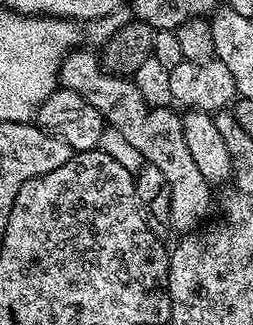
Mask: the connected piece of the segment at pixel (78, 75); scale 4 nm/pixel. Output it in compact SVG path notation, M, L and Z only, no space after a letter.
M73 50L69 52L68 57L64 59L64 65L60 68L58 84L61 88L69 88L78 94L82 94L82 98L86 98L86 102L90 102L90 106L94 106L94 110L98 110L105 121L116 131L122 134L122 138L126 138L126 142L130 142L130 146L134 146L134 150L138 150L138 154L145 161L148 160L153 164L155 171L162 177L163 183L167 184L170 190L170 218L172 219L171 227L177 228L177 233L184 234L203 218L211 206L210 185L207 180L202 178L202 170L198 170L198 166L194 162L190 150L186 147L186 138L182 130L181 117L175 116L168 108L148 108L148 104L144 101L144 96L138 89L132 85L131 79L123 76L112 76L100 67L100 57L95 51L80 52L81 50Z

